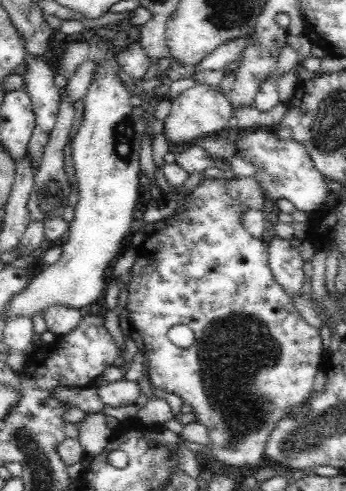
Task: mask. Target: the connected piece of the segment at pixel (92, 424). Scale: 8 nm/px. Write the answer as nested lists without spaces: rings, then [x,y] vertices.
[[[104,412],[90,413],[81,423],[78,442],[83,447],[86,459],[100,455],[113,438],[113,431],[108,428]]]

